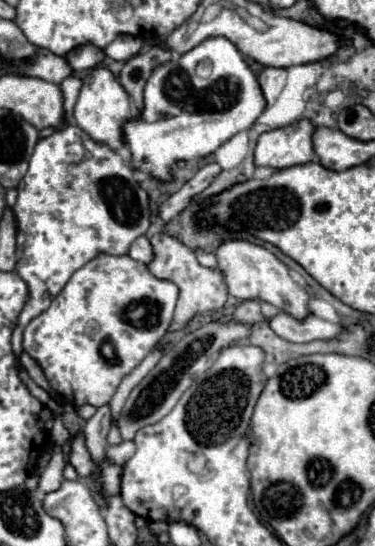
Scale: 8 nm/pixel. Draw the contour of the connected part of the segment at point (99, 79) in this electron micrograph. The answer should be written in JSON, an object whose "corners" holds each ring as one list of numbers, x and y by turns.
{"corners":[[94,69,84,85,82,91,78,95,76,107,74,107,74,123,86,131,96,143,110,147,112,151,118,151,120,147,124,147,124,133,122,127,126,121,134,119,134,107,130,103,130,97,126,97,126,91,122,89,122,85,118,85,118,79,108,71,108,69]]}

